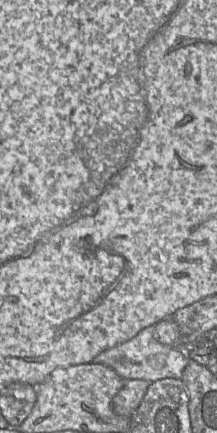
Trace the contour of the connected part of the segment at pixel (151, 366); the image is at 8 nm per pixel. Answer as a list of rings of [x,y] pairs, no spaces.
[[[154,326],[141,330],[130,340],[99,353],[92,362],[112,368],[123,379],[141,379],[154,382],[164,378],[181,379],[189,358],[183,348],[162,344],[154,339]]]

